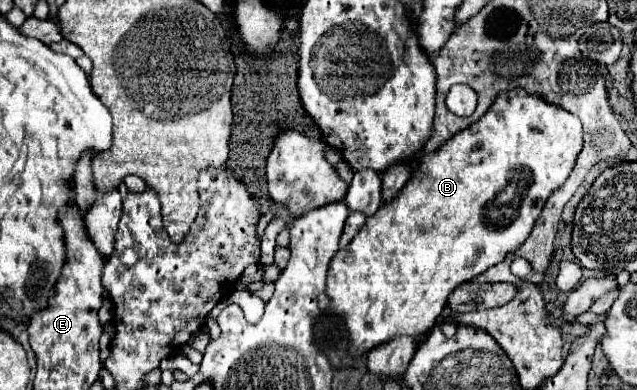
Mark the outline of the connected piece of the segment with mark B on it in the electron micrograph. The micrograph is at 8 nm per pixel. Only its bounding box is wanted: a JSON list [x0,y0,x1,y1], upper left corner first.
[326,90,582,354]

